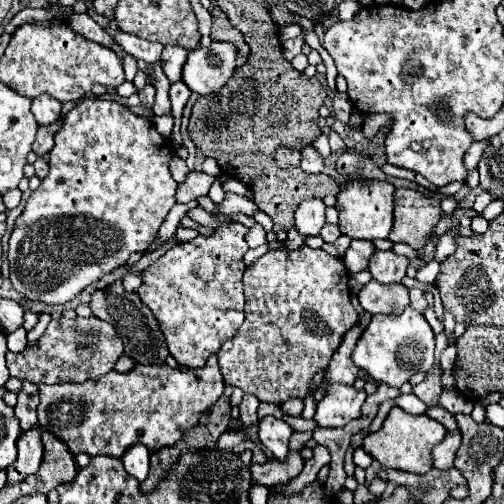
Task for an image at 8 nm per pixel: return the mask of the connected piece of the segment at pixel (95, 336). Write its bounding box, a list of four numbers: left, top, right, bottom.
[7,318,123,384]

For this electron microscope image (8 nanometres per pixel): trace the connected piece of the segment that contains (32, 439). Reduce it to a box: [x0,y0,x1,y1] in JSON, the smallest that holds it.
[7,428,43,486]

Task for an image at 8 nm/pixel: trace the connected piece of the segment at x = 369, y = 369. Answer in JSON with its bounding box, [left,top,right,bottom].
[351,306,435,388]

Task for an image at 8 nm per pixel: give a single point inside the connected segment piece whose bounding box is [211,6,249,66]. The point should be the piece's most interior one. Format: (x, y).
(222, 30)

